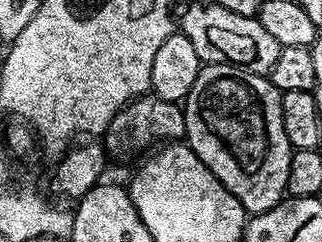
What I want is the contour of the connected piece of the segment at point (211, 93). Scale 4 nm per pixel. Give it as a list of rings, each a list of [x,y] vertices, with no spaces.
[[[222,60],[202,65],[183,103],[187,145],[193,149],[195,156],[199,156],[199,160],[203,160],[203,164],[207,164],[207,168],[211,168],[219,184],[223,184],[223,188],[227,188],[227,192],[239,200],[249,216],[275,208],[275,204],[279,204],[287,194],[287,172],[291,172],[294,149],[283,128],[281,95],[281,91],[274,88],[266,75]]]

